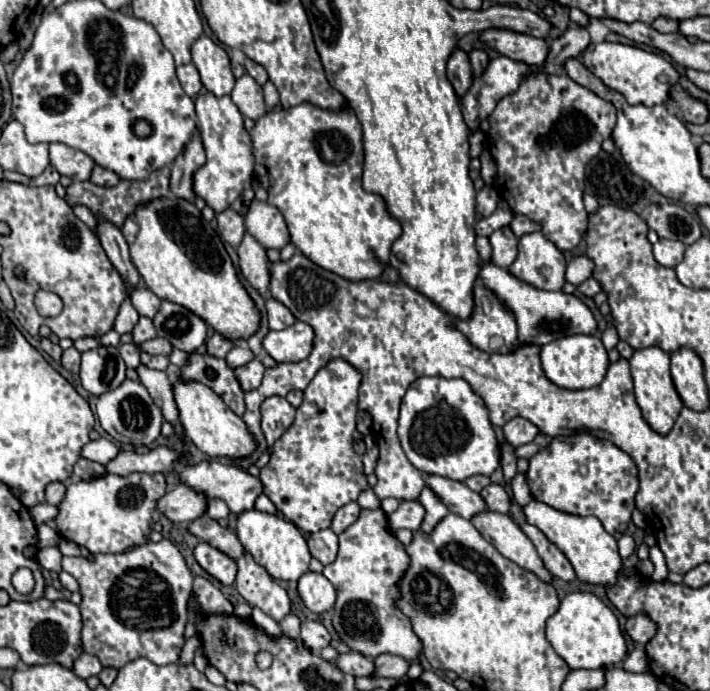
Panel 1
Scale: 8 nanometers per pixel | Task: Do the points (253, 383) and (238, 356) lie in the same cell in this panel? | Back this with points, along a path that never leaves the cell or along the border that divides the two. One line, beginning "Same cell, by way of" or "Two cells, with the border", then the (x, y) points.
Two cells, with the border (234, 370), (236, 368), (245, 366), (246, 364), (248, 364), (248, 362), (251, 362), (253, 359), (256, 358)

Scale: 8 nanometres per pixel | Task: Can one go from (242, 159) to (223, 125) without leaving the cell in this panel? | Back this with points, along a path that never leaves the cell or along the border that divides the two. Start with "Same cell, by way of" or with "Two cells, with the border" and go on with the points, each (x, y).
Same cell, by way of (246, 157)

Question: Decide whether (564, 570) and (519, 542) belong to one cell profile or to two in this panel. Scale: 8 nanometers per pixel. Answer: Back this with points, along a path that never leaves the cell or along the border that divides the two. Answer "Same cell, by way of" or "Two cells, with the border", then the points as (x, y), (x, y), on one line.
Two cells, with the border (516, 523), (520, 526), (522, 532), (532, 540), (538, 554), (540, 554), (541, 559), (544, 561), (545, 567), (553, 574), (553, 577)

